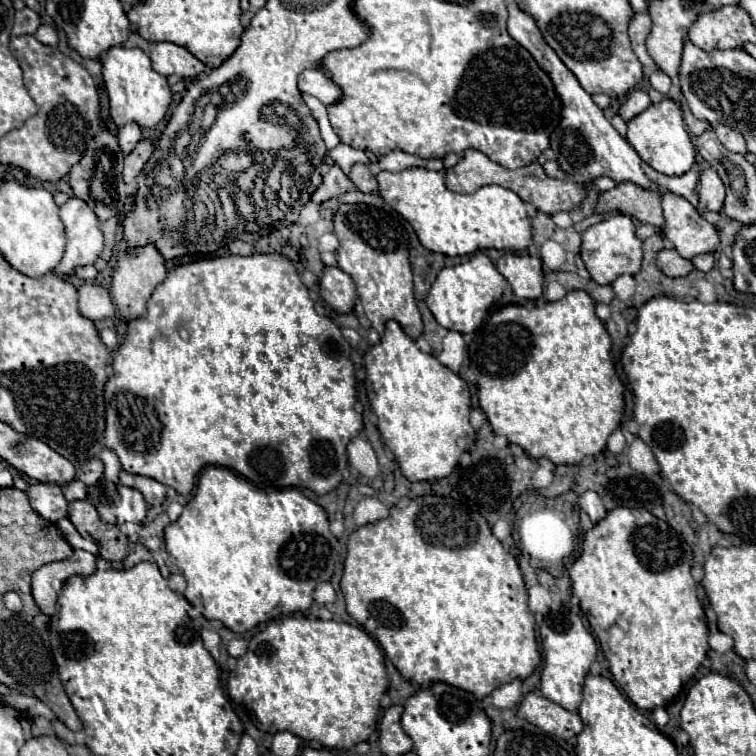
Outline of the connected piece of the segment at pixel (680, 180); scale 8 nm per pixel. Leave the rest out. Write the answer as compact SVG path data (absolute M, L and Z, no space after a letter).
M641 163L645 175L649 175L649 179L653 183L657 183L657 187L665 189L665 191L671 191L679 197L685 197L687 201L695 203L695 185L699 181L699 171L689 171L681 177L669 177L669 175L663 175L663 173L657 173L653 167L649 167L647 163Z

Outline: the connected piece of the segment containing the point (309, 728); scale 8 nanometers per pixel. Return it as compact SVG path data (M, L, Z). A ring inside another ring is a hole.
M294 615L275 619L257 633L249 641L247 653L237 659L237 667L227 679L229 697L235 703L249 707L257 723L261 723L261 729L269 733L289 731L305 741L319 741L329 749L349 749L355 743L367 741L377 723L379 703L387 687L385 655L367 631L345 621L337 623Z

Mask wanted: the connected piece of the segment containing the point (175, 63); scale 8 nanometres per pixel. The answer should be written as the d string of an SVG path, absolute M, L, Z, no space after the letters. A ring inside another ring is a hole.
M153 43L149 49L149 59L153 69L161 75L181 75L183 79L195 79L205 71L205 65L199 59L175 43Z

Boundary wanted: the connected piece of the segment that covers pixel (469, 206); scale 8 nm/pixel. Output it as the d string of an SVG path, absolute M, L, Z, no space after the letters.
M447 155L441 171L425 167L409 167L399 173L383 171L376 177L379 195L413 225L421 245L429 251L455 257L491 247L507 251L527 249L531 245L531 221L521 197L501 185L481 187L473 195L449 191L445 187L445 173L457 161L457 155Z

